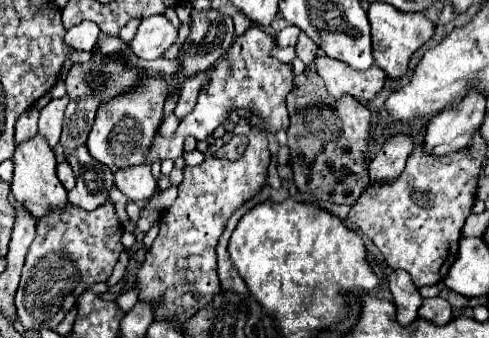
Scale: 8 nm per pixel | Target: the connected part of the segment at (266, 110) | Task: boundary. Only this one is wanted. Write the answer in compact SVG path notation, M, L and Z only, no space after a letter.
M259 28L247 30L243 36L239 36L229 54L219 60L215 70L211 72L211 82L199 92L197 106L193 108L191 114L187 114L175 136L153 140L151 152L147 152L147 164L161 162L161 160L177 160L183 152L183 142L187 136L193 136L195 140L205 140L207 136L213 134L213 130L223 124L229 116L231 110L255 110L261 120L267 122L271 132L277 130L287 130L289 128L289 114L285 108L285 96L293 90L293 70L289 64L283 64L275 58L269 56L269 50L275 48L275 38L267 36Z

